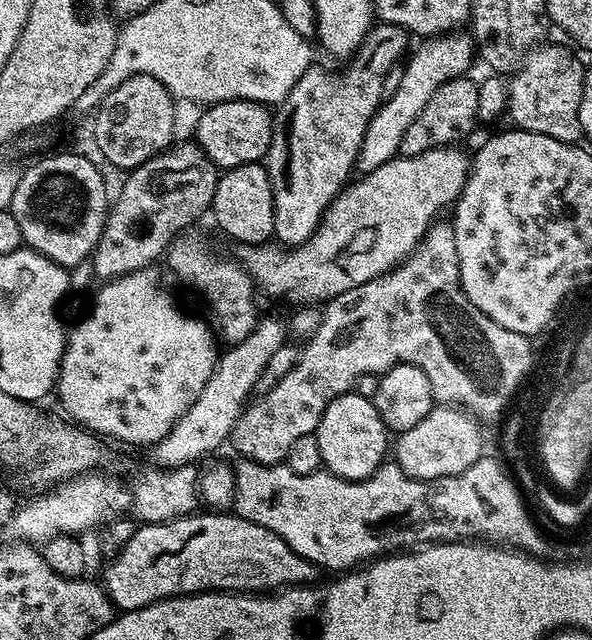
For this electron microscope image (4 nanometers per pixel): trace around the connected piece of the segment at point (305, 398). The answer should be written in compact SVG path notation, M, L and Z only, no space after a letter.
M439 219L431 224L422 241L414 247L414 253L391 272L325 301L319 328L305 345L307 348L301 349L296 366L292 366L292 370L271 388L265 389L258 401L247 403L230 432L229 447L234 447L243 460L281 464L288 454L288 446L292 446L296 438L315 435L326 407L337 396L345 396L351 391L360 374L378 376L398 364L411 364L424 370L424 378L434 386L432 394L439 405L455 405L483 421L501 413L502 416L507 411L503 403L505 396L510 394L526 367L535 363L530 344L527 337L504 330L504 326L492 322L492 318L472 306L460 282L454 225L449 219Z

